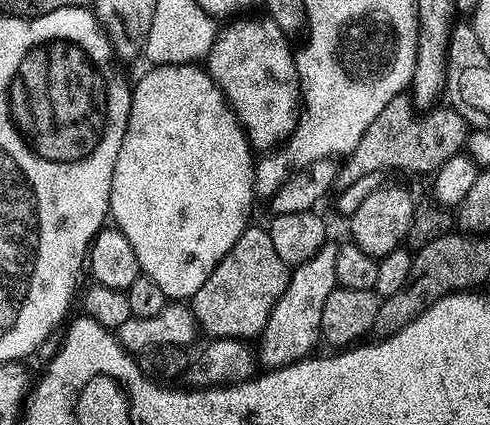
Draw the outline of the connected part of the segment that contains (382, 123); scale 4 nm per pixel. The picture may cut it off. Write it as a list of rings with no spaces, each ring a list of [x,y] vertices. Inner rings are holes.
[[[402,94],[391,98],[387,106],[379,112],[375,122],[363,130],[363,138],[355,142],[348,156],[344,157],[341,169],[336,169],[336,187],[351,186],[367,174],[384,172],[429,172],[436,174],[444,163],[466,147],[471,131],[464,118],[455,109],[433,106],[428,110],[419,110],[412,95]]]

